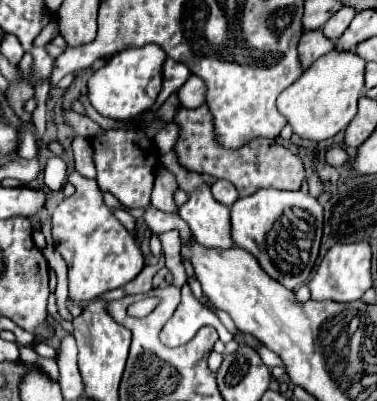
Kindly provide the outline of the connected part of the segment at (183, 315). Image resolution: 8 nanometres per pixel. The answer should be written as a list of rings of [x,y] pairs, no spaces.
[[[183,284],[183,296],[175,310],[175,314],[167,320],[167,324],[161,330],[161,342],[169,348],[177,348],[187,344],[197,334],[199,328],[213,326],[219,332],[221,342],[229,342],[233,336],[227,332],[227,328],[221,324],[221,320],[203,306],[191,292],[189,284]]]

